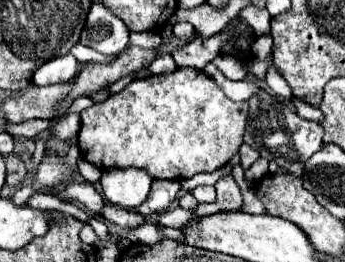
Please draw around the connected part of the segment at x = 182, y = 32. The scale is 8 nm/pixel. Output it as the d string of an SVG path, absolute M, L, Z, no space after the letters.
M179 21L179 23L173 25L173 33L175 33L175 37L179 37L179 39L191 39L191 35L195 33L195 29L193 29L193 25L187 23L187 21Z

